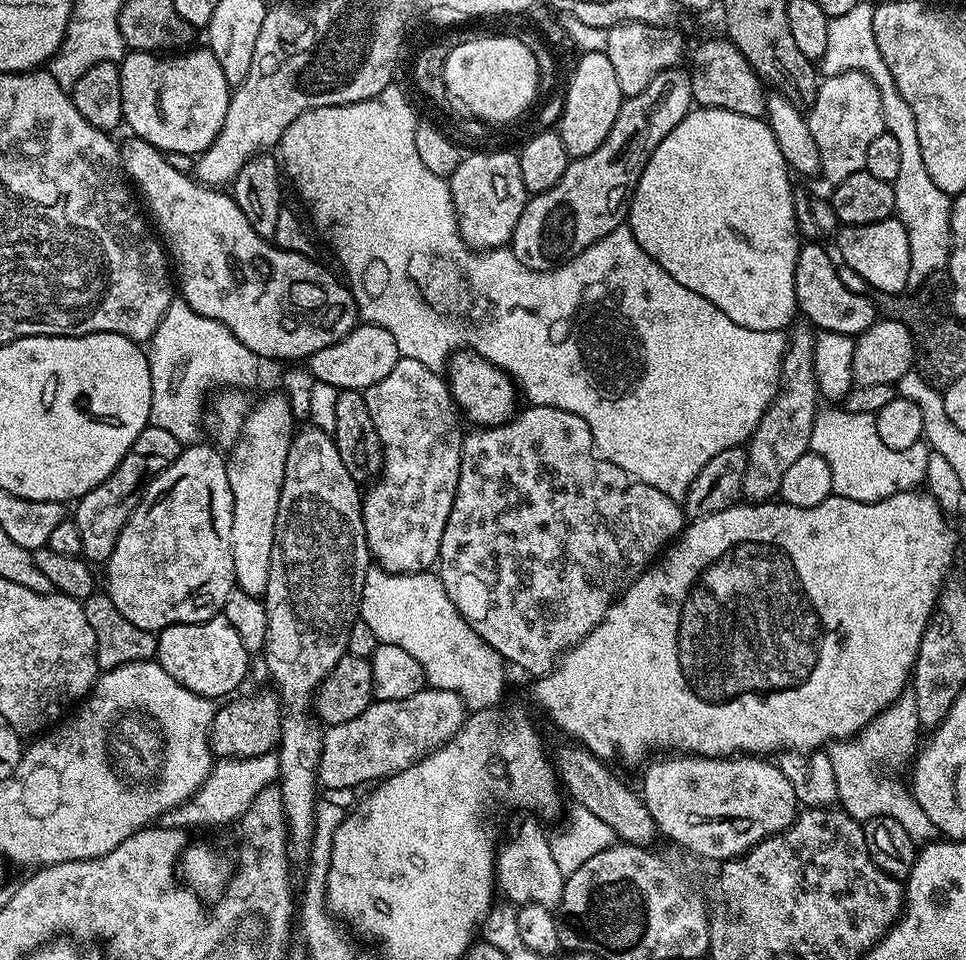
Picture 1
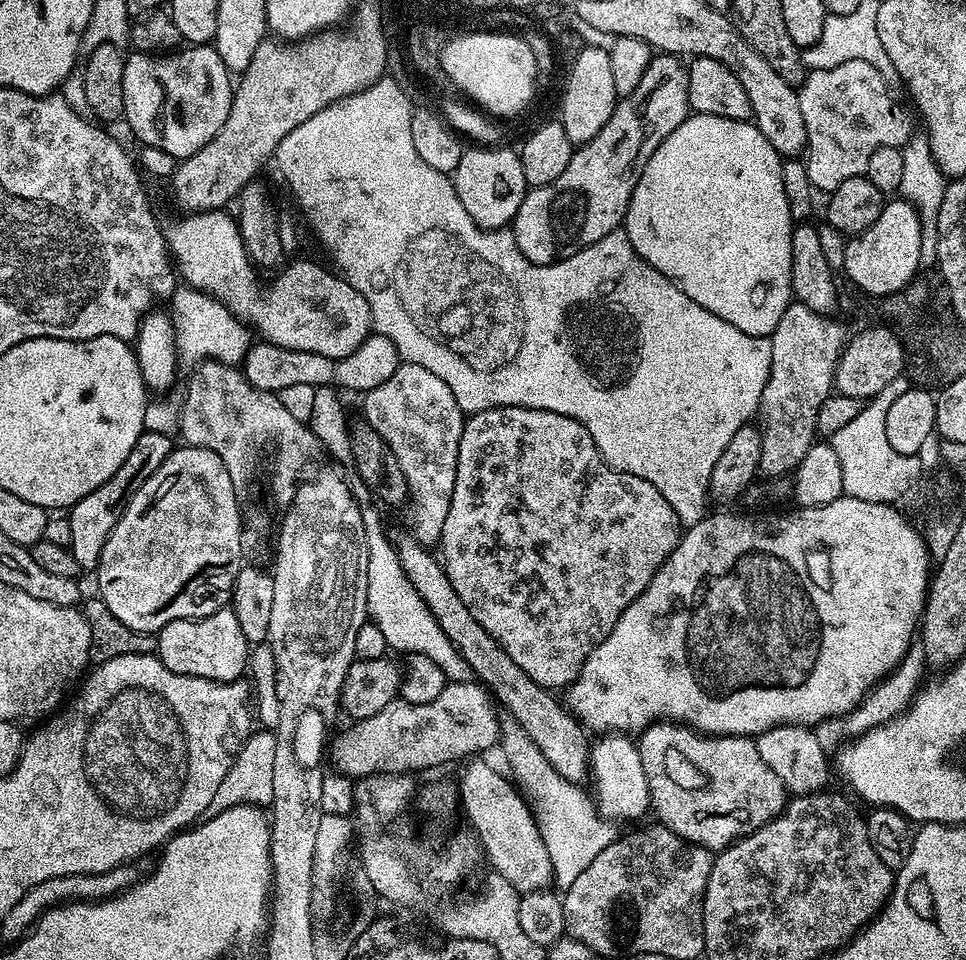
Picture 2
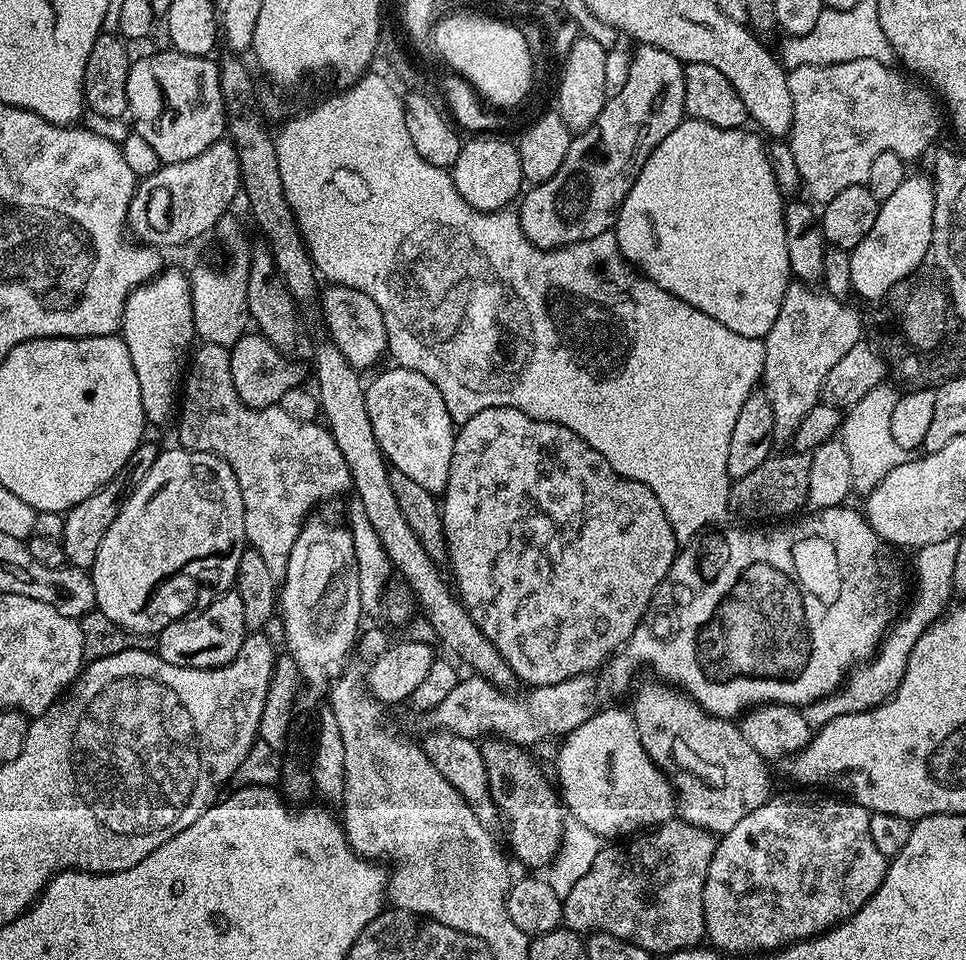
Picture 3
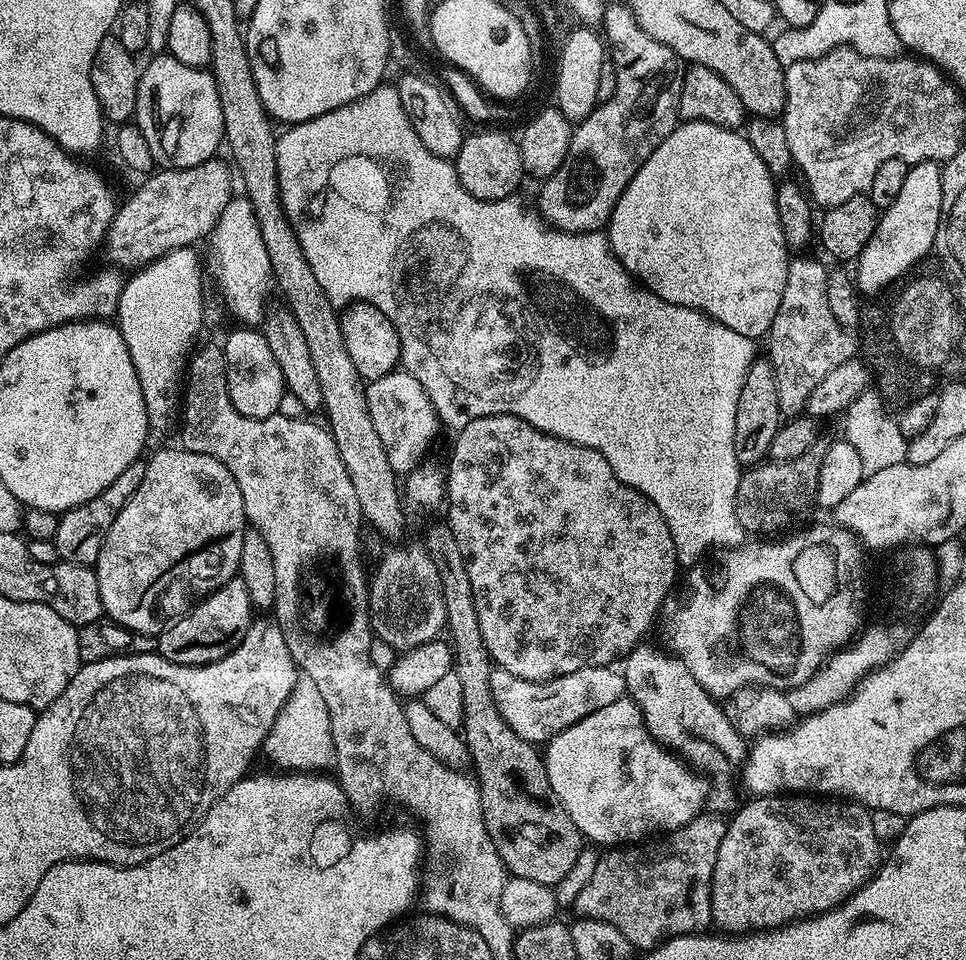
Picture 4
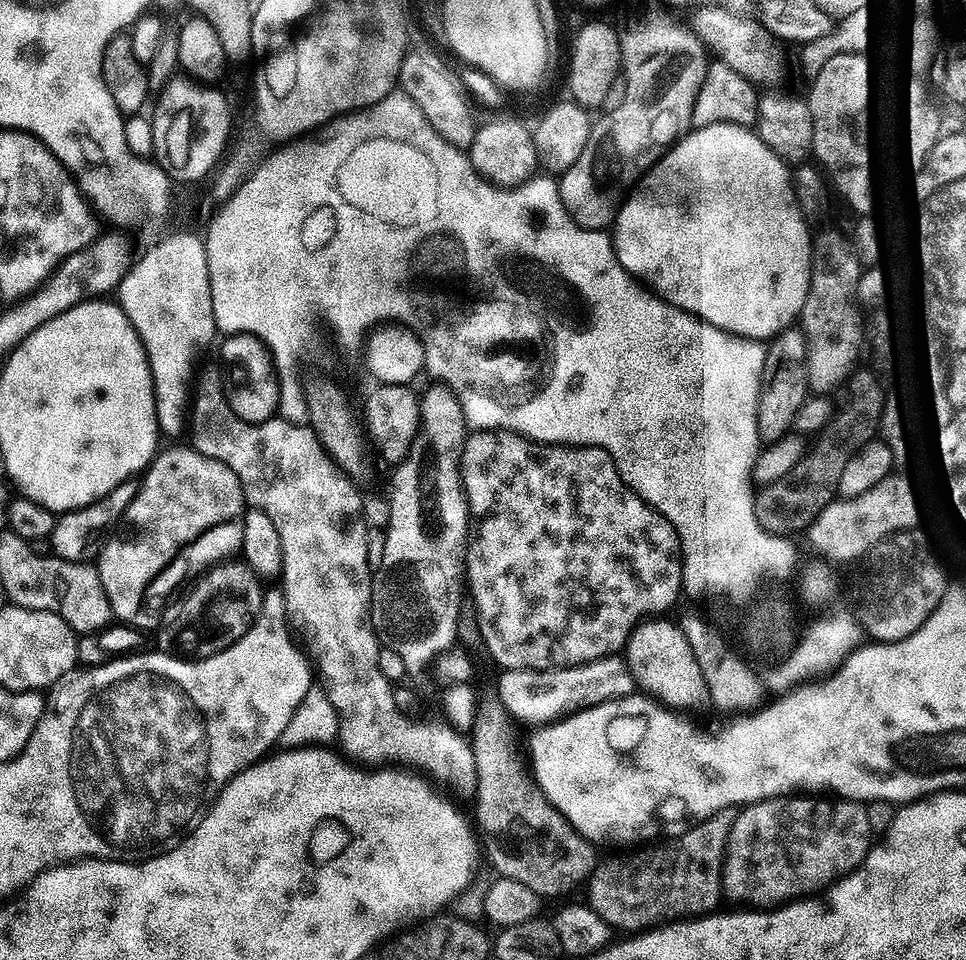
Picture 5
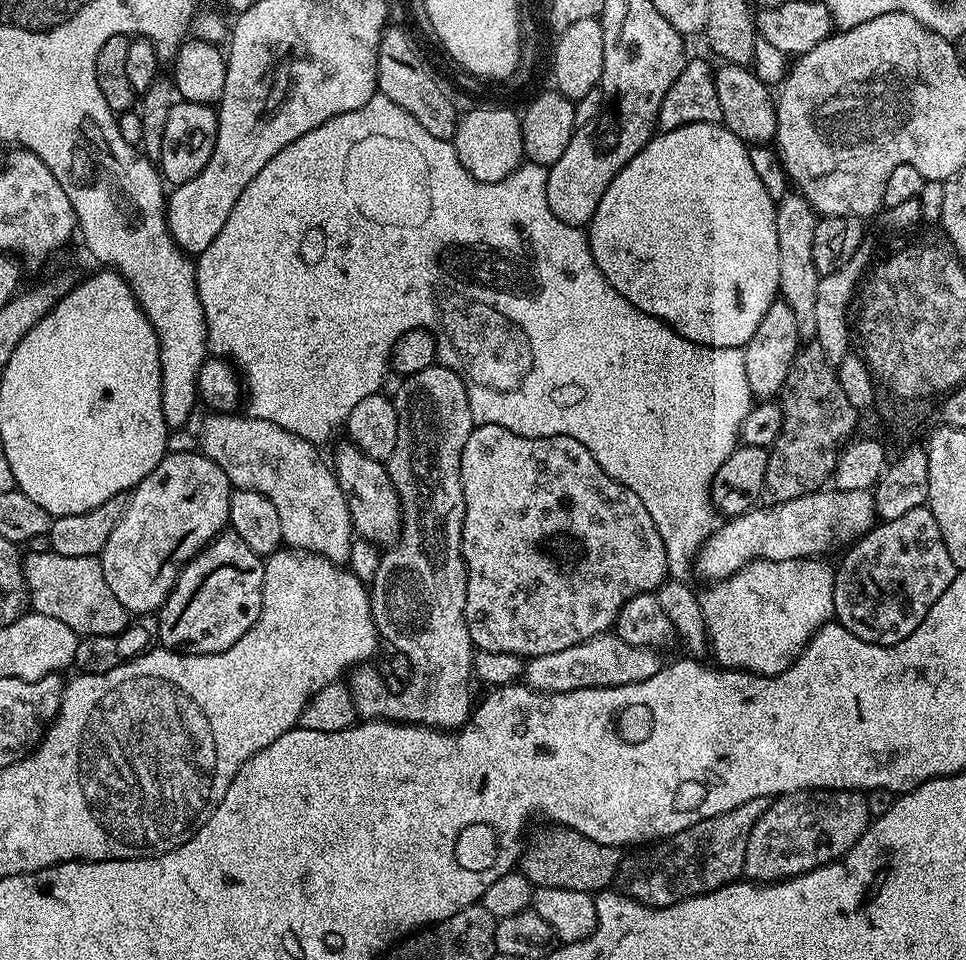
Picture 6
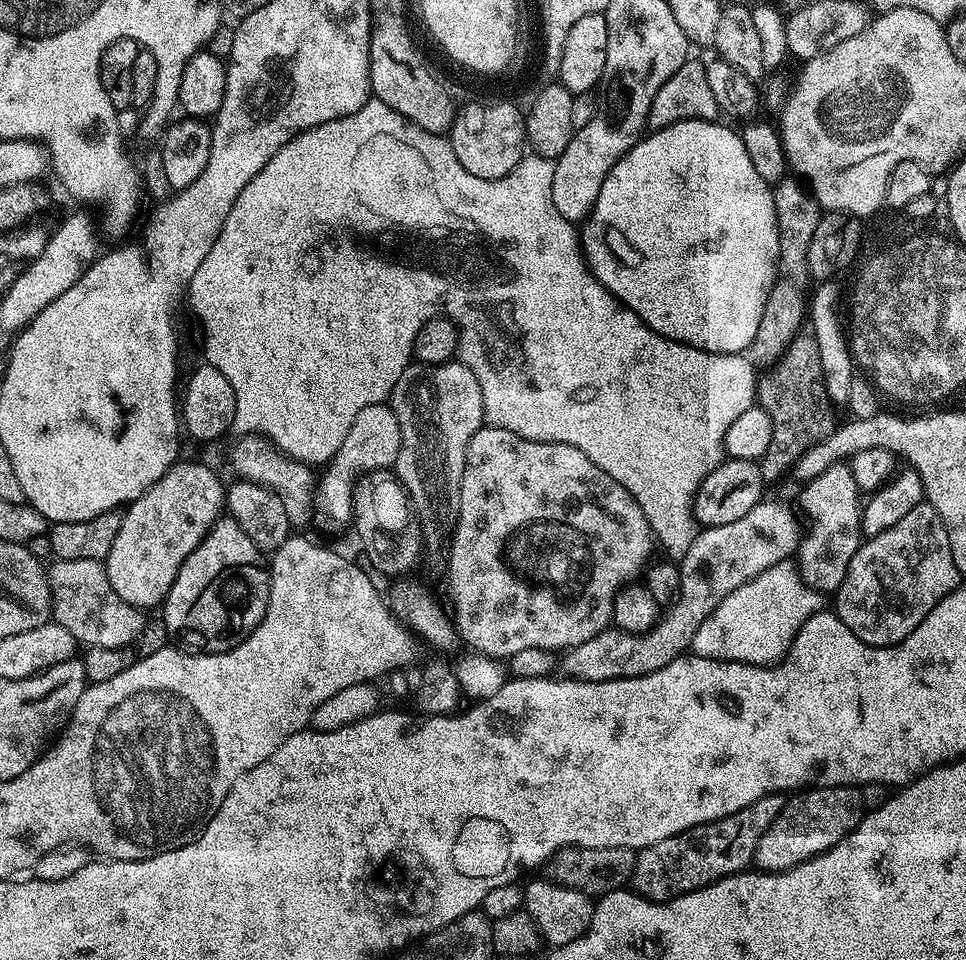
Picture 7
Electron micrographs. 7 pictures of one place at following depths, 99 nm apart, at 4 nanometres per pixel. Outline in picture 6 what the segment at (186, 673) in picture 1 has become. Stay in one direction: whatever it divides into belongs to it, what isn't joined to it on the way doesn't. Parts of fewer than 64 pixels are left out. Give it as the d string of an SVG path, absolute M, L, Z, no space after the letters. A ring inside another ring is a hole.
M225 530L211 540L208 545L201 550L193 560L188 561L180 572L180 576L176 580L176 585L172 587L172 593L168 595L164 601L164 607L159 609L160 616L160 636L158 632L158 640L163 647L173 652L183 652L190 656L209 656L210 654L218 654L230 650L230 646L234 646L234 642L238 642L238 638L242 638L242 634L246 634L250 630L250 626L254 626L254 622L258 622L258 614L262 614L262 602L264 601L264 560L258 554L254 554L254 550L250 550L250 546L246 546L246 542L242 542L242 538L238 538L238 534L231 530Z

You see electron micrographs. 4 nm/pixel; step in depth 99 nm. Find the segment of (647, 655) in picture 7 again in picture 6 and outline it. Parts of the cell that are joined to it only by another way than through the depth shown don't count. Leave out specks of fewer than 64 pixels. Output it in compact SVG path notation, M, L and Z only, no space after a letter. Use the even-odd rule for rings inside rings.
M819 490L796 497L792 501L782 502L772 507L752 506L748 511L725 519L712 533L710 539L700 547L694 565L695 575L700 575L704 582L719 582L727 580L738 570L742 570L753 560L803 560L805 558L820 558L831 550L835 544L843 540L855 541L864 536L877 523L876 498L871 491L842 492L839 490ZM605 634L586 642L578 642L578 646L566 646L566 650L554 650L554 654L531 657L525 663L522 680L535 692L569 692L583 688L626 686L654 678L654 674L658 674L662 667L660 655L655 648L639 648L618 635Z

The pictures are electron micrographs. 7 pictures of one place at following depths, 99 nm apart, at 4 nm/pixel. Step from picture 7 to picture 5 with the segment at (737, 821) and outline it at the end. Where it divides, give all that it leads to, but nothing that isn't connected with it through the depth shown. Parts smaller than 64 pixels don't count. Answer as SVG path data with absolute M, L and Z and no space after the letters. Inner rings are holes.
M735 807L727 808L710 818L695 821L686 831L671 838L660 838L664 840L657 839L655 842L621 851L624 852L621 856L612 856L605 864L604 861L599 863L586 885L588 907L593 908L613 929L628 928L624 930L647 930L658 924L719 909L724 886L724 857L728 855L737 813Z

